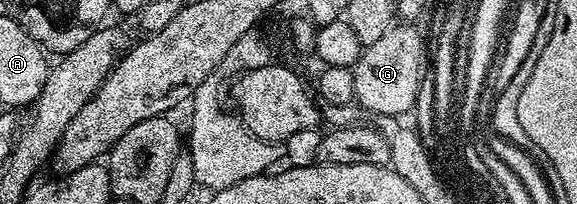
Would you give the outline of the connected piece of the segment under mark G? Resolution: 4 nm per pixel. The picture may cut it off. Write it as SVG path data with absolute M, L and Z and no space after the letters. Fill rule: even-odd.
M395 24L375 44L364 47L361 52L361 59L356 66L352 67L353 79L355 80L355 102L362 111L373 114L385 114L381 116L401 116L417 106L421 97L421 85L427 82L427 71L431 66L431 54L425 51L425 42L417 30L412 30L412 25Z

